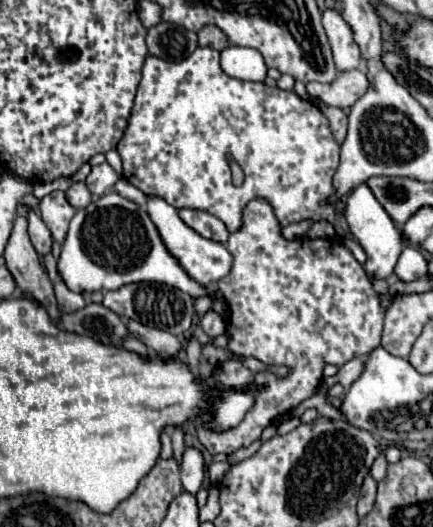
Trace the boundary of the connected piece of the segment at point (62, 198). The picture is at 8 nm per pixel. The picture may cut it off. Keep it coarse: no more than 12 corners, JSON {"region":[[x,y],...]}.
{"region":[[56,190],[40,212],[56,242],[64,242],[76,208]]}

